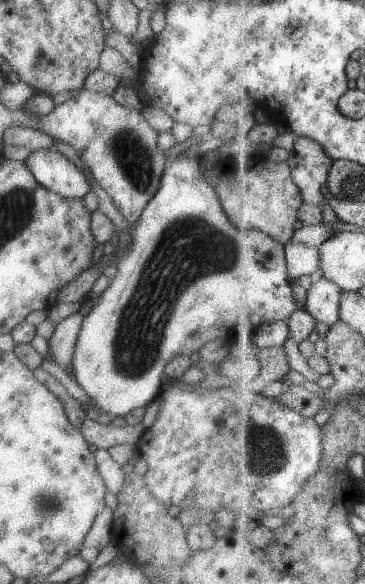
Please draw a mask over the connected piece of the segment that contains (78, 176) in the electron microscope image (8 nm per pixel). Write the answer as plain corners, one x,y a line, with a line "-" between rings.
56,148
30,151
23,164
39,185
62,198
82,199
90,191
82,171

